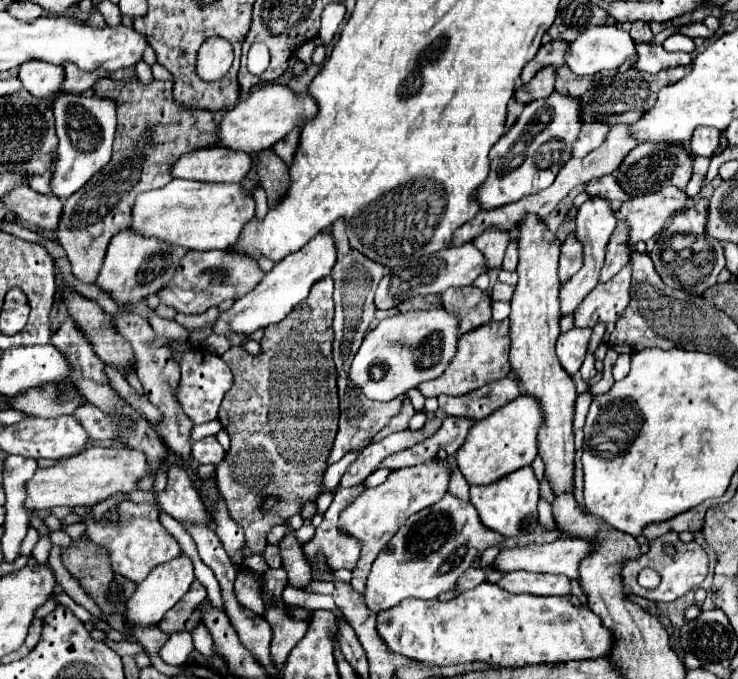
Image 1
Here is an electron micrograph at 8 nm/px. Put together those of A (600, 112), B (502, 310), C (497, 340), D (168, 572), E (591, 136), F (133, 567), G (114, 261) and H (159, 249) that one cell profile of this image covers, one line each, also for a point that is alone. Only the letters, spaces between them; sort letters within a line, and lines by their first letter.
A
B
C
D
E
F
G H

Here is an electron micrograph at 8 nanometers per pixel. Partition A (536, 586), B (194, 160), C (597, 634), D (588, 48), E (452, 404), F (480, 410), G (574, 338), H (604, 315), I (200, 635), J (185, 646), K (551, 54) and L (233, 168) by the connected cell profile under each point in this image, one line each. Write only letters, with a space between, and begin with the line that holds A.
A
B L
C
D
E F
G
H
I
J
K

